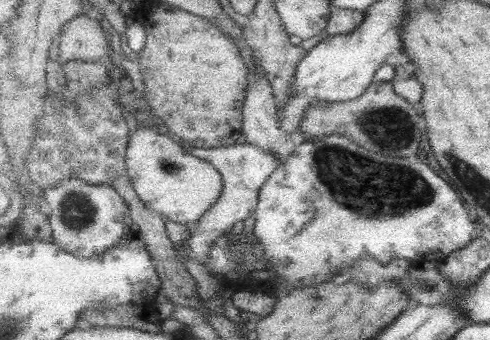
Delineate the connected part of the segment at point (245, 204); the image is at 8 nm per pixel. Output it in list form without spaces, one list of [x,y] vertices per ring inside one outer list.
[[[246,141],[242,144],[237,143],[228,147],[209,147],[201,148],[184,143],[184,152],[200,157],[205,161],[212,163],[214,167],[223,175],[224,191],[220,196],[220,200],[214,204],[214,207],[201,219],[191,230],[191,236],[187,239],[185,251],[176,249],[177,256],[185,263],[186,258],[196,258],[200,260],[206,267],[211,247],[215,245],[218,239],[224,234],[229,234],[230,229],[238,223],[248,219],[250,215],[256,211],[259,206],[259,191],[268,181],[268,178],[275,173],[278,166],[282,163],[275,153],[266,151],[263,147],[251,145]]]

